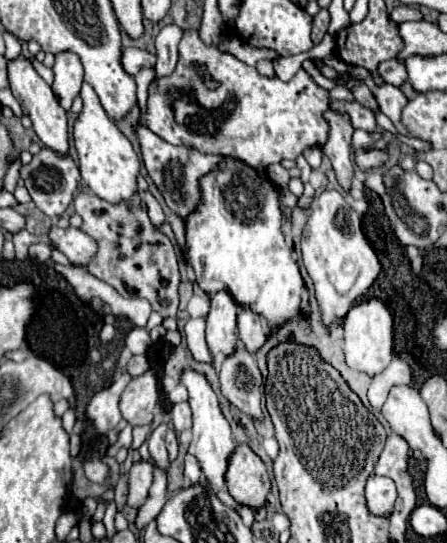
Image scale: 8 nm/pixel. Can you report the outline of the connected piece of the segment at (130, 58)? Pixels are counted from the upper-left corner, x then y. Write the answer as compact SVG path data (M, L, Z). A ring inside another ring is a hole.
M129 47L123 51L123 69L129 75L137 75L141 69L153 67L155 61L157 61L155 53L149 53L149 51L139 49L139 47Z

